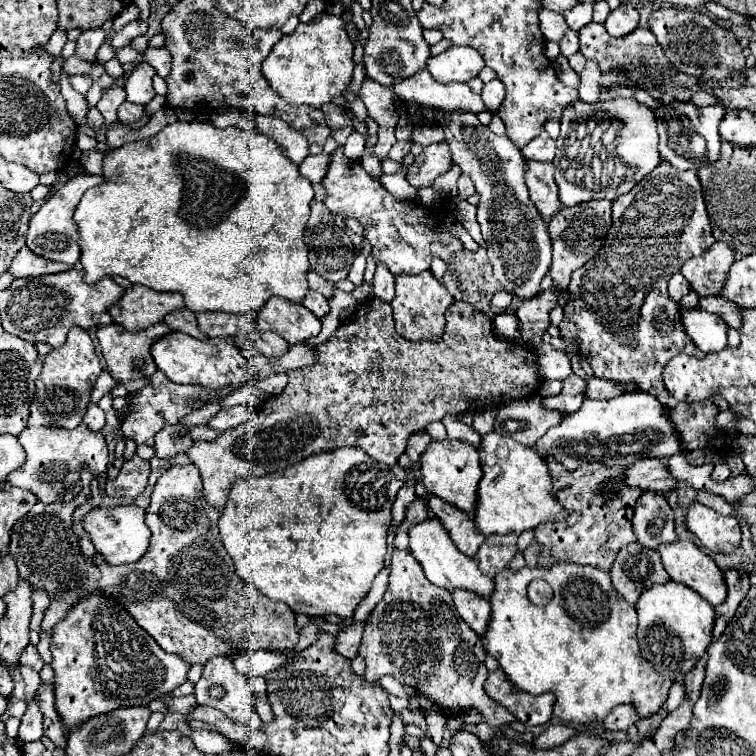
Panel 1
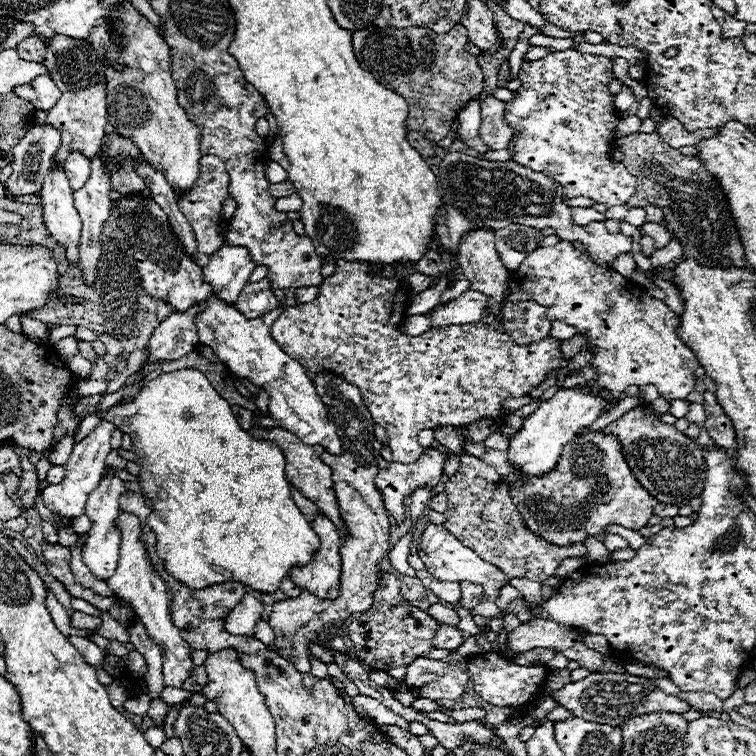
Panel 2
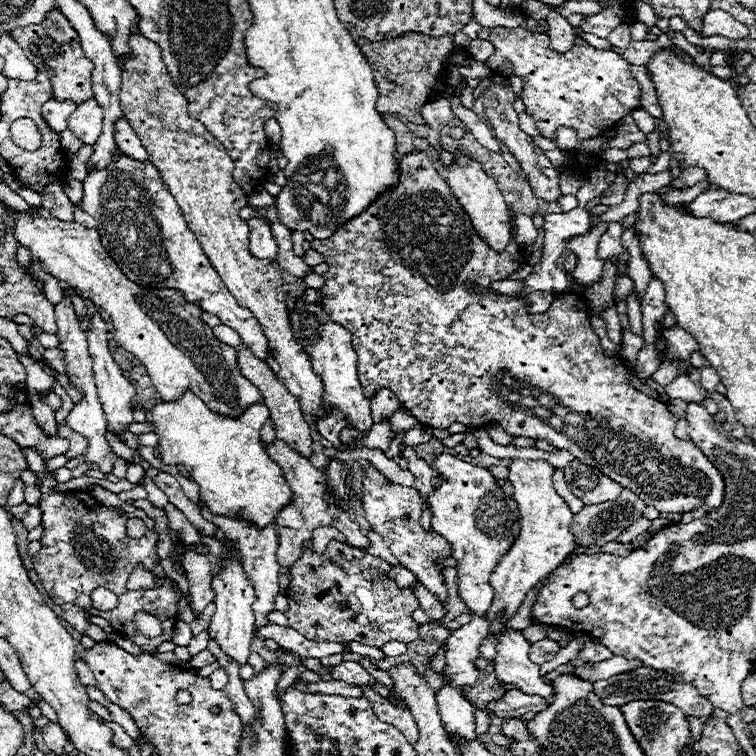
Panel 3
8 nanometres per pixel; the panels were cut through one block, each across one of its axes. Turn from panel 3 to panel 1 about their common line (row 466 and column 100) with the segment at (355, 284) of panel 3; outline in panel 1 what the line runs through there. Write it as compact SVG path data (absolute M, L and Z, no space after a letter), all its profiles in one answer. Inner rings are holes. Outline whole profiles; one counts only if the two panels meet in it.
M92 594L80 600L54 628L50 652L54 668L54 706L68 732L76 730L86 720L98 714L108 714L112 710L128 706L148 706L152 700L162 698L176 686L184 684L190 670L188 662L184 662L176 654L164 652L156 644L156 640L148 636L148 632L140 630L140 626L134 624L132 618L128 618L128 612L120 604L100 594Z

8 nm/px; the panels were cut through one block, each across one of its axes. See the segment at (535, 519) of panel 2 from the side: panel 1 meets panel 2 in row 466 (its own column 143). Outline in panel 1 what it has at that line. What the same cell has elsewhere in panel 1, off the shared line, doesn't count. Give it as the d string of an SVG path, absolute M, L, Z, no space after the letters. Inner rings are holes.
M186 464L186 466L172 466L168 468L156 482L154 486L154 492L152 492L152 502L150 502L150 508L146 510L146 526L150 528L152 536L150 536L150 546L146 550L146 554L138 560L138 562L132 562L132 564L122 564L122 566L110 566L110 564L94 564L92 560L88 560L82 550L80 550L80 540L78 536L74 534L72 530L72 512L82 504L82 500L72 500L68 504L40 504L36 502L34 508L24 516L20 518L14 528L12 528L12 536L10 536L10 556L16 560L16 566L18 566L18 572L20 572L20 578L26 580L30 584L32 590L44 590L50 598L50 606L44 614L44 620L42 620L42 630L52 630L60 620L64 620L64 616L68 614L68 610L78 604L82 598L86 598L88 594L92 592L100 592L104 596L110 596L114 600L118 600L126 610L128 614L136 620L136 624L140 628L144 628L156 642L162 650L170 652L170 654L178 654L180 658L184 658L188 664L206 664L210 658L214 656L226 656L226 658L234 658L238 652L244 652L244 650L270 650L270 652L286 652L286 650L292 650L296 644L298 644L298 632L296 632L296 614L286 606L286 604L276 604L272 600L268 600L266 596L262 596L262 592L256 592L256 588L244 580L240 580L236 568L234 568L234 562L232 558L228 556L226 548L222 546L222 540L218 536L218 516L220 512L208 512L210 508L206 508L204 504L204 496L202 496L202 480L200 480L200 474L198 474L198 468L194 464Z

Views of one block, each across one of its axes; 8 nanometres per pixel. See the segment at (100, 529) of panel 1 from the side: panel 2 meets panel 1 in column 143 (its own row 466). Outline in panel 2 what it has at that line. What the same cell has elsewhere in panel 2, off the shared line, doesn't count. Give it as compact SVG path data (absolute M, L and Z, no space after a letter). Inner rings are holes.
M580 386L558 390L556 396L544 400L524 422L524 426L510 438L508 446L508 462L516 474L526 476L544 476L556 468L562 448L572 442L576 432L582 426L590 426L604 410L604 402L600 396L592 396Z

